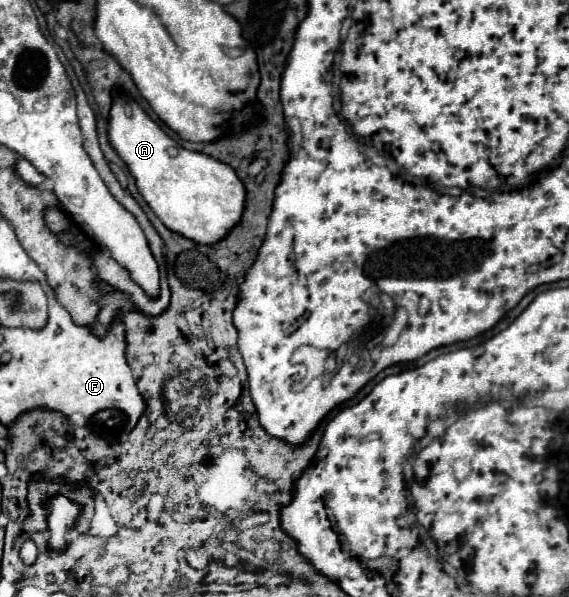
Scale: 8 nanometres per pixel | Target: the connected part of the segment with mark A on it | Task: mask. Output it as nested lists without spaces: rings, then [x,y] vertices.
[[[120,96],[114,98],[110,110],[108,136],[110,136],[110,144],[120,154],[120,158],[128,164],[132,176],[136,178],[136,186],[142,198],[162,220],[162,224],[172,232],[178,232],[184,238],[190,238],[198,244],[216,244],[216,240],[224,240],[224,236],[228,236],[228,228],[232,228],[232,224],[240,220],[240,212],[244,212],[244,184],[240,184],[236,172],[232,172],[232,168],[228,168],[228,164],[224,162],[218,162],[206,154],[190,152],[184,148],[178,148],[178,154],[170,156],[168,148],[178,144],[168,134],[164,134],[160,126],[134,100],[120,98]]]

